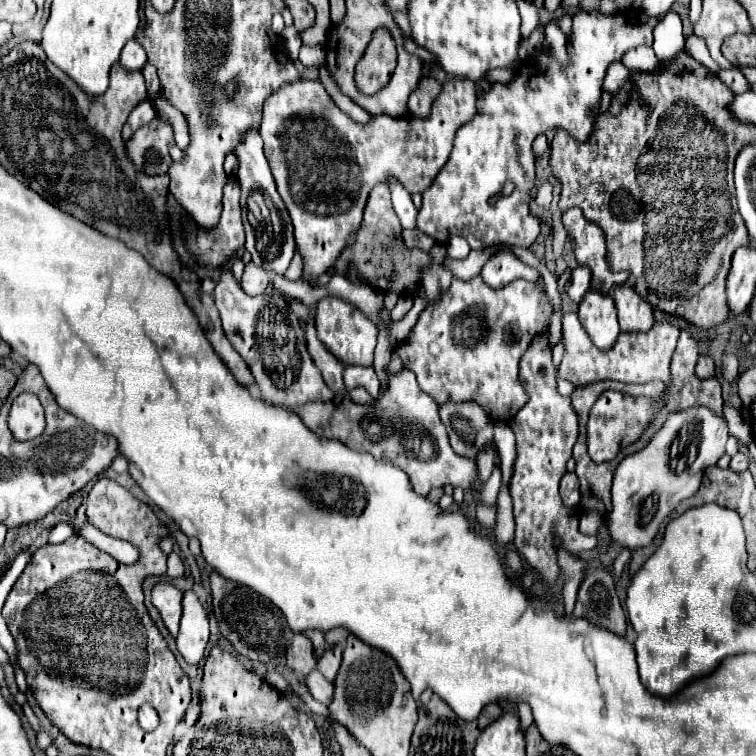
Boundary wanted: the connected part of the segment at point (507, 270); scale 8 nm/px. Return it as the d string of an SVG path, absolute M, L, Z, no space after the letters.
M498 251L496 255L492 255L484 269L482 269L482 279L486 285L490 285L492 289L502 289L508 283L512 283L514 279L526 279L526 281L536 281L540 277L540 273L532 267L528 267L526 263L522 263L512 251Z

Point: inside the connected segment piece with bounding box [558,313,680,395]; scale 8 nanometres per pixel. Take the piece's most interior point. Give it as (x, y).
(637, 357)

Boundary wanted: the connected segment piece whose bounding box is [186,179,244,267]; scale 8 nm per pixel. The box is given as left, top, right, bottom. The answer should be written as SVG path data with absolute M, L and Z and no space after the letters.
M230 179L224 187L224 211L220 225L213 229L186 225L188 247L206 267L222 267L244 245L244 227L240 219L240 185Z

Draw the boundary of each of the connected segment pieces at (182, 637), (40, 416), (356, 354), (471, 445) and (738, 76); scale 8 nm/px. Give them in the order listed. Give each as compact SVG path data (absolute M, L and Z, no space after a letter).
M184 591L182 599L182 621L176 637L178 651L188 663L198 663L204 657L208 645L208 615L200 605L194 591Z
M22 393L14 399L8 425L18 441L34 439L44 431L44 409L34 393Z
M327 296L317 303L314 322L318 339L340 363L344 363L344 365L372 365L378 329L352 303L334 296Z
M446 401L440 405L440 417L446 425L450 445L458 455L474 457L492 439L492 419L474 405L474 401Z
M733 66L727 70L720 69L717 76L734 94L745 93L746 91L751 90L750 85L738 67Z

